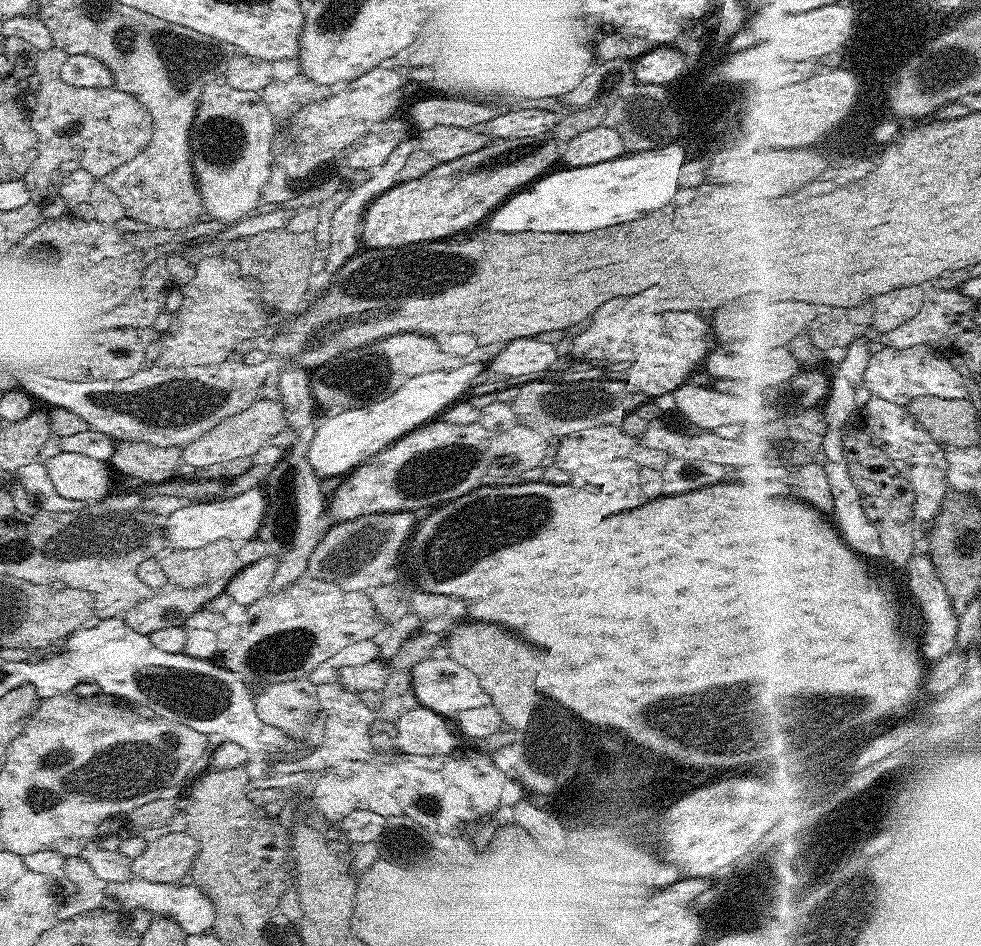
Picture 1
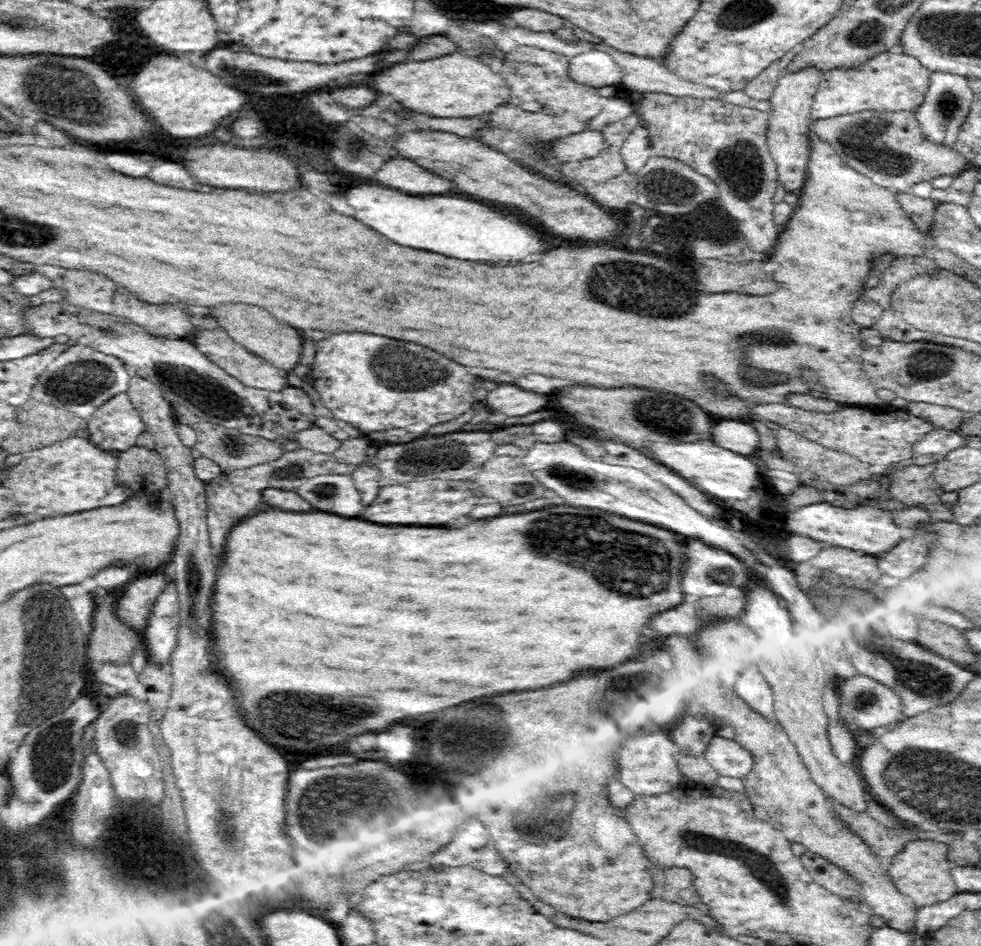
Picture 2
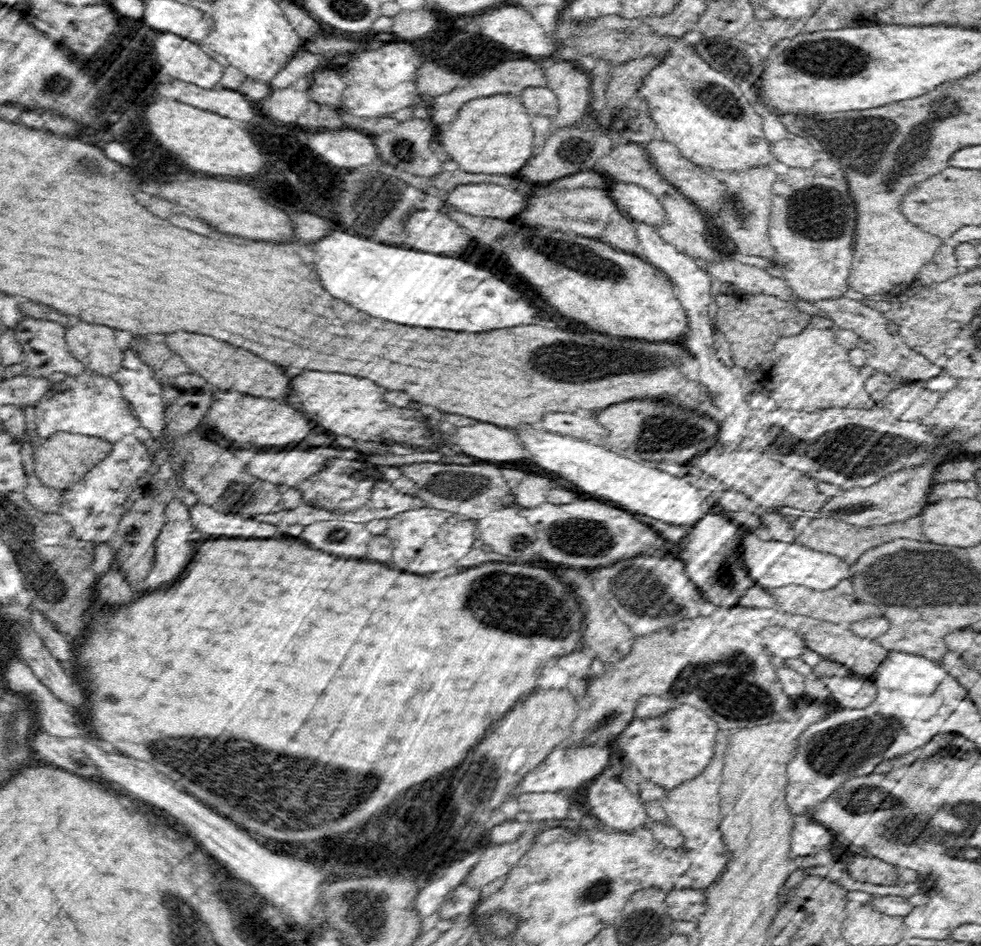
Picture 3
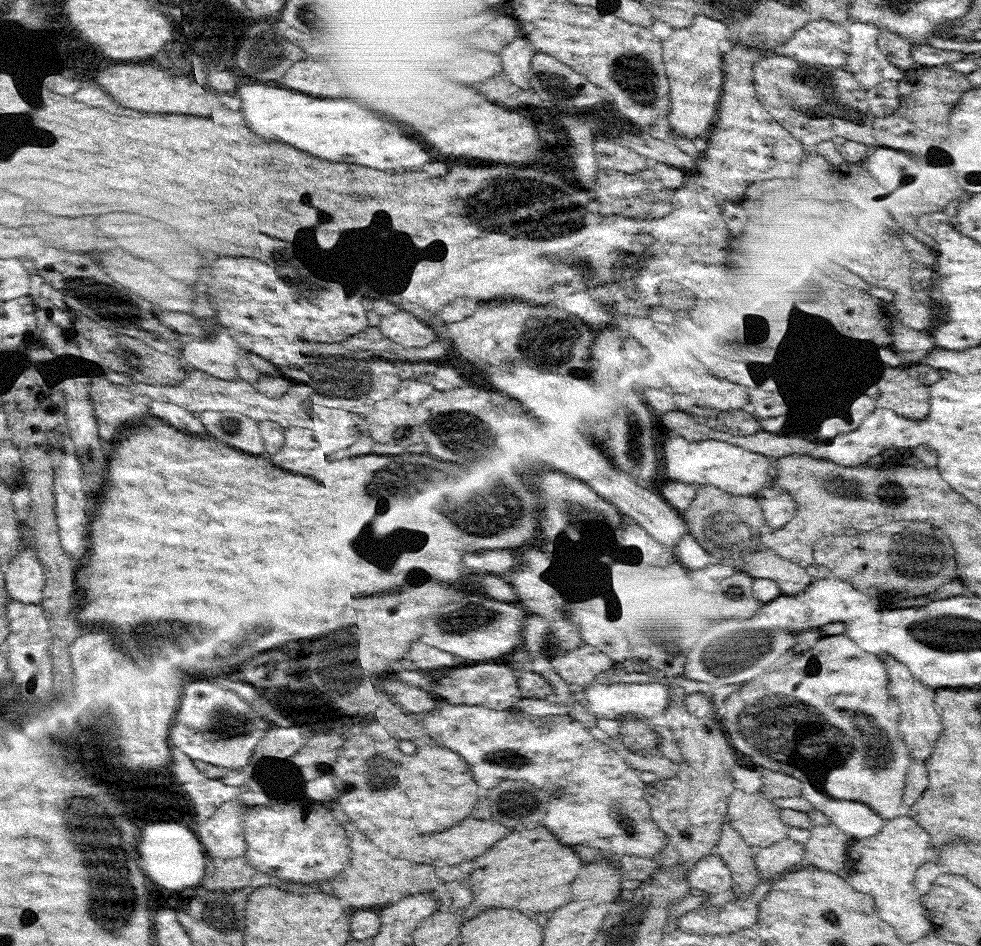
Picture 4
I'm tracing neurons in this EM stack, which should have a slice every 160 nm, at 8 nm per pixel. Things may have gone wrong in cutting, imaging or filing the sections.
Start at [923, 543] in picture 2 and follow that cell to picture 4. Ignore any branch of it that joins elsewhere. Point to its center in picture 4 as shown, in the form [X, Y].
[778, 511]

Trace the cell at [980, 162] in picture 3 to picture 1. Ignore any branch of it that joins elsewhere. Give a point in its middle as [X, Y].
[81, 72]

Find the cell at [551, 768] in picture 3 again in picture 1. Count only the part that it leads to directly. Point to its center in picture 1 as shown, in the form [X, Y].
[442, 685]

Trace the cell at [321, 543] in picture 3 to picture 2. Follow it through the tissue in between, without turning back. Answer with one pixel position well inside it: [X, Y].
[334, 493]

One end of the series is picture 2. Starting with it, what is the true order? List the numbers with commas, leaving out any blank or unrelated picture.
2, 4, 1, 3

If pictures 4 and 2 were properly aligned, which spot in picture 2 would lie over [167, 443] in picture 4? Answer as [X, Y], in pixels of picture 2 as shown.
[257, 520]

